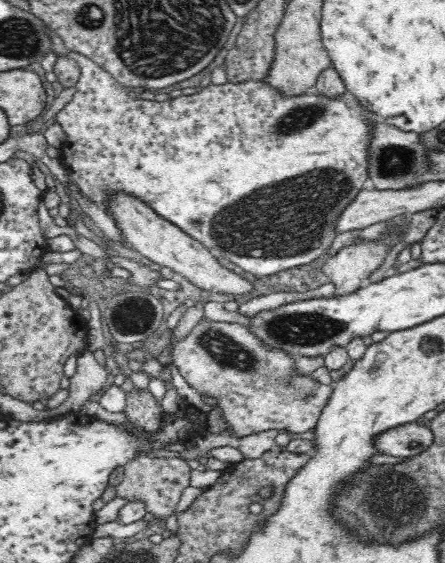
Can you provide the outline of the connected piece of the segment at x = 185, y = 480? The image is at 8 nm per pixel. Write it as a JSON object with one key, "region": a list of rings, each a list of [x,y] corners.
{"region":[[[142,456],[123,466],[122,482],[115,487],[116,495],[124,501],[140,501],[145,513],[152,513],[154,519],[167,519],[174,515],[176,503],[185,487],[189,486],[191,469],[187,460],[178,457]]]}

